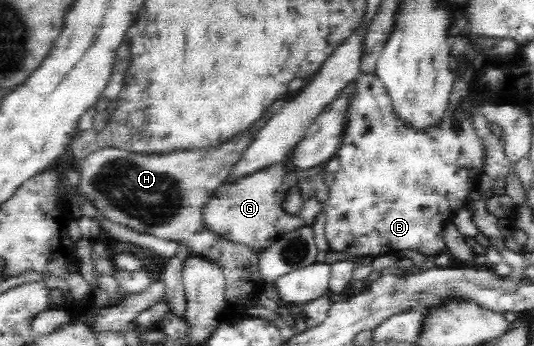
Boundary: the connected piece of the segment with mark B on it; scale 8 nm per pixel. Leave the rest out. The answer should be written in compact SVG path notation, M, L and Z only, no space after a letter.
M360 73L353 86L355 90L347 100L344 112L343 137L335 154L340 160L340 169L333 173L335 179L323 210L326 222L322 229L330 251L373 258L404 250L417 250L424 256L449 253L442 232L444 223L458 207L466 204L468 194L476 191L484 172L483 146L470 117L449 108L438 126L426 132L416 132L405 128L394 116L385 86L375 73Z

